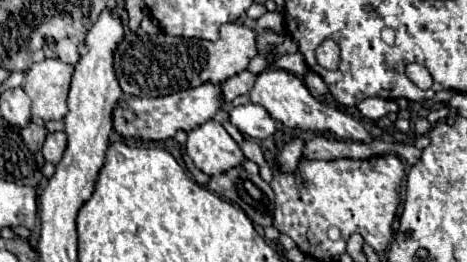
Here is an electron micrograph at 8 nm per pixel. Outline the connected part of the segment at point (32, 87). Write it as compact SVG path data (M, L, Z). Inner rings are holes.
M45 58L27 70L23 90L33 100L33 116L41 118L43 122L65 118L71 74L73 66L61 62L59 58Z

